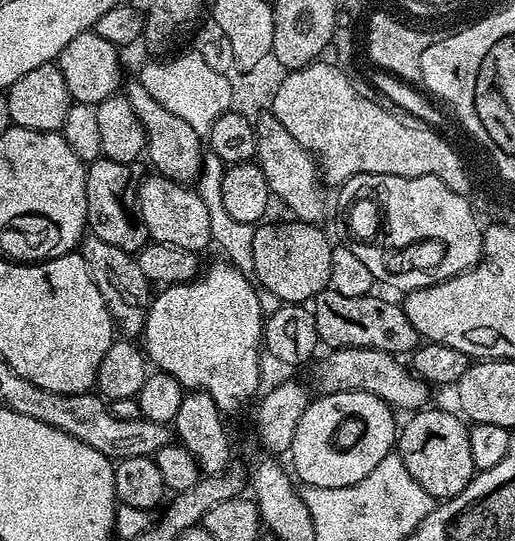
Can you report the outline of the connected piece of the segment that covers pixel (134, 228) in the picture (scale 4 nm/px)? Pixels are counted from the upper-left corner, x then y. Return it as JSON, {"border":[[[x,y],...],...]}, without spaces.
{"border":[[[103,156],[86,166],[87,229],[91,237],[106,240],[106,244],[114,244],[114,248],[122,248],[130,255],[135,255],[149,241],[148,230],[140,219],[138,209],[142,181],[138,167],[139,165],[130,162],[119,162]]]}

